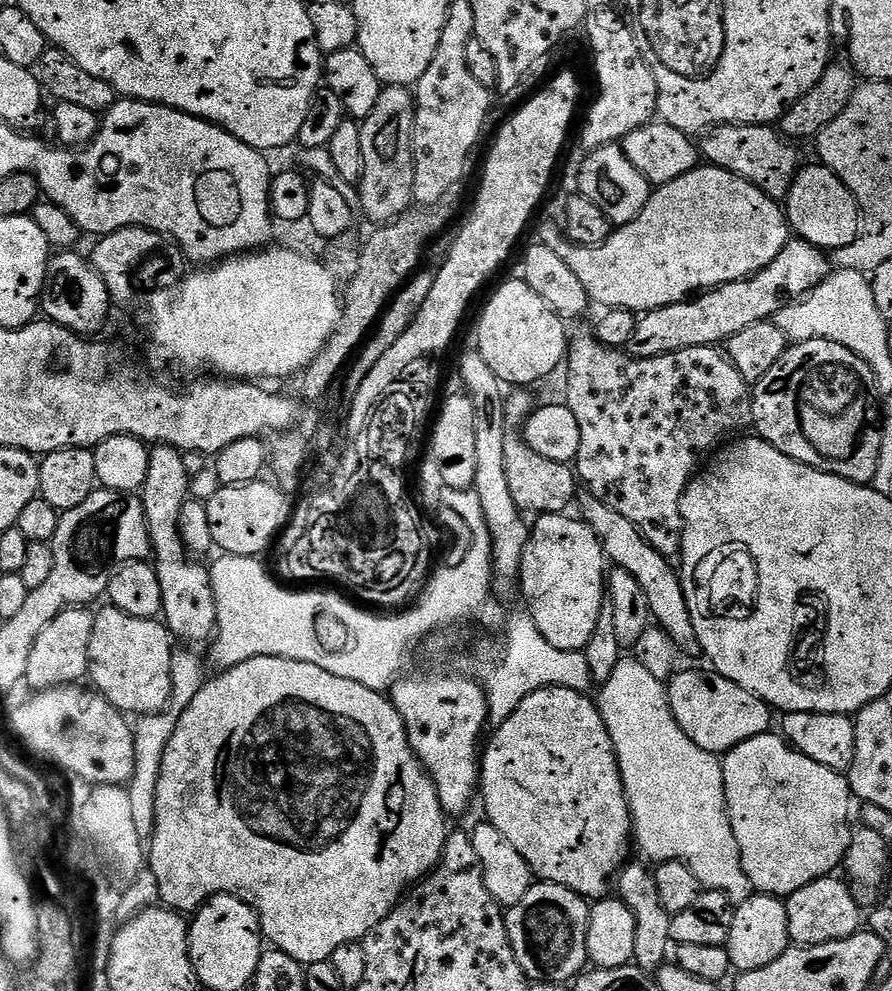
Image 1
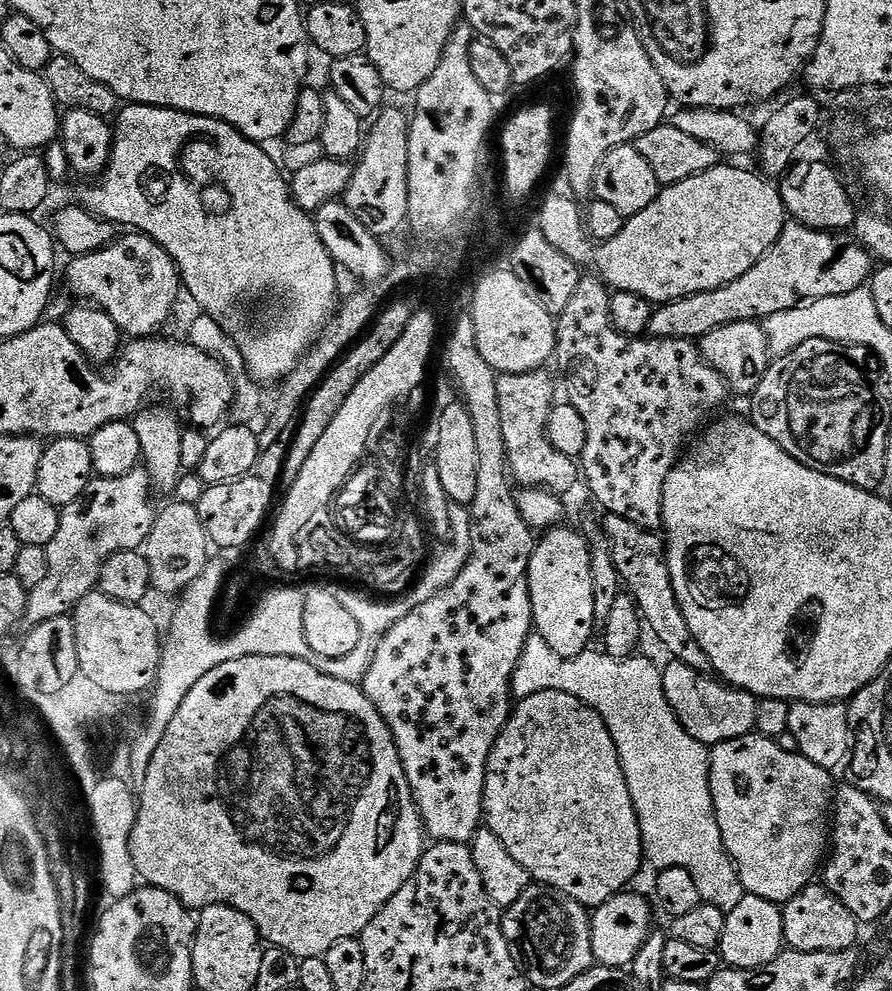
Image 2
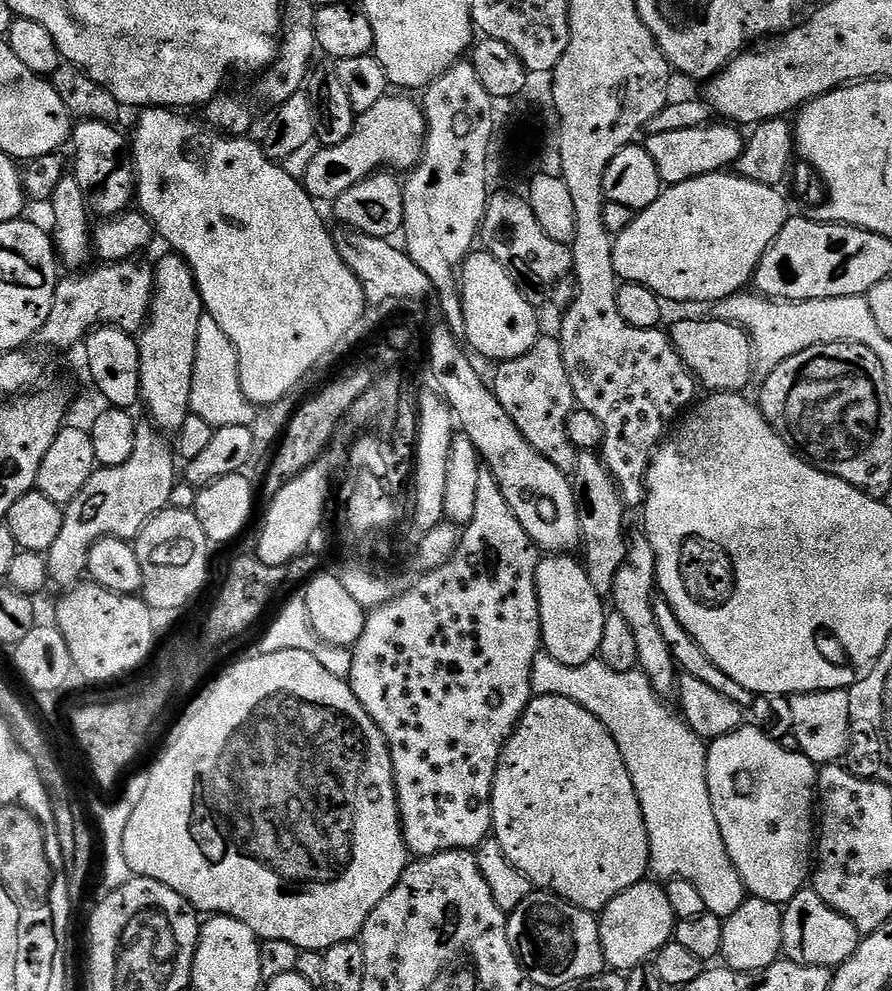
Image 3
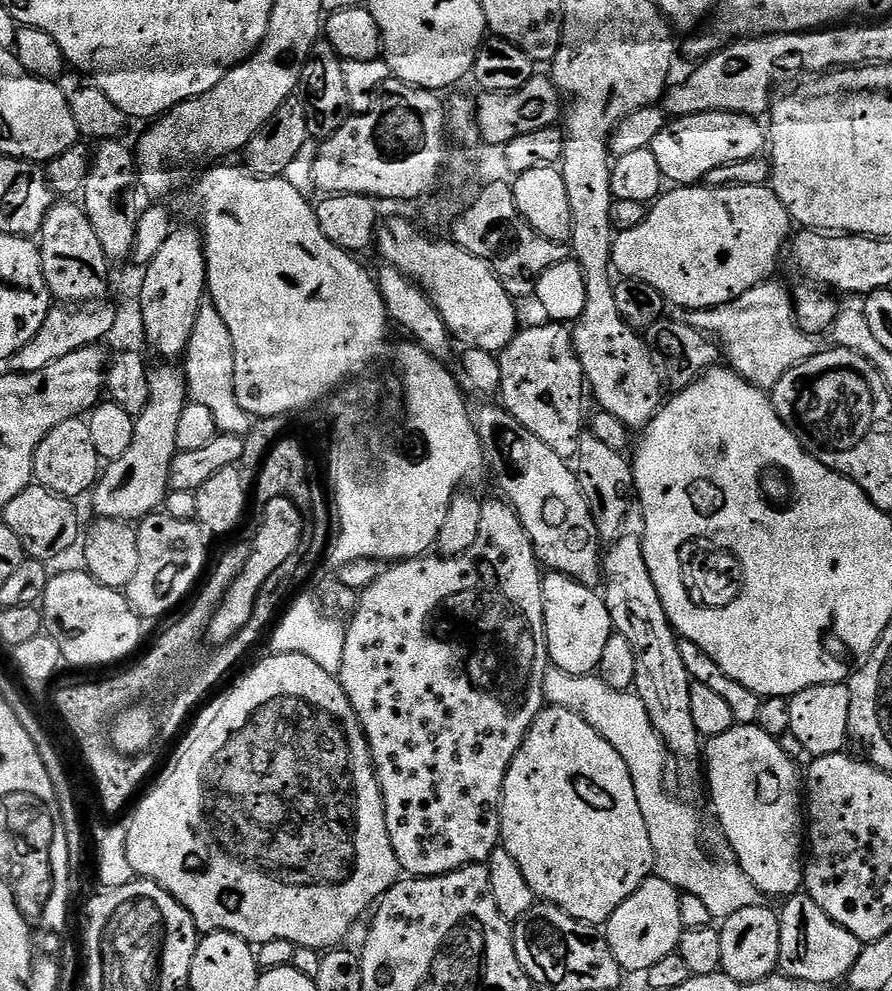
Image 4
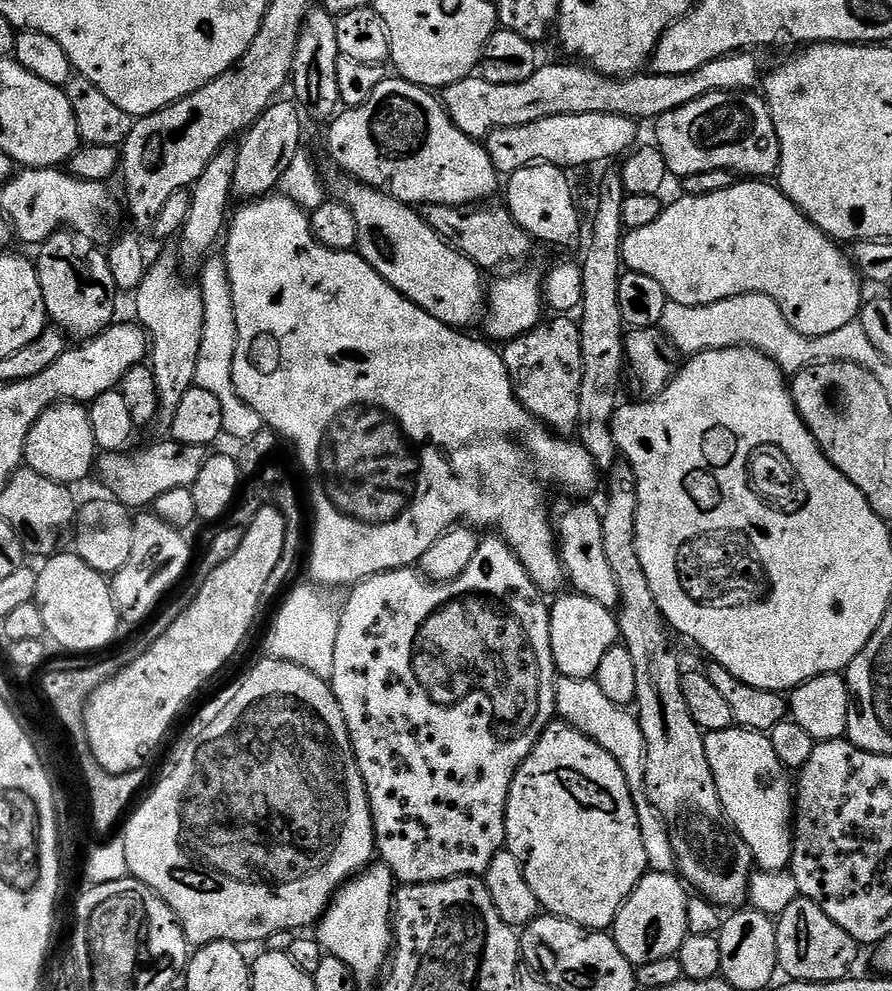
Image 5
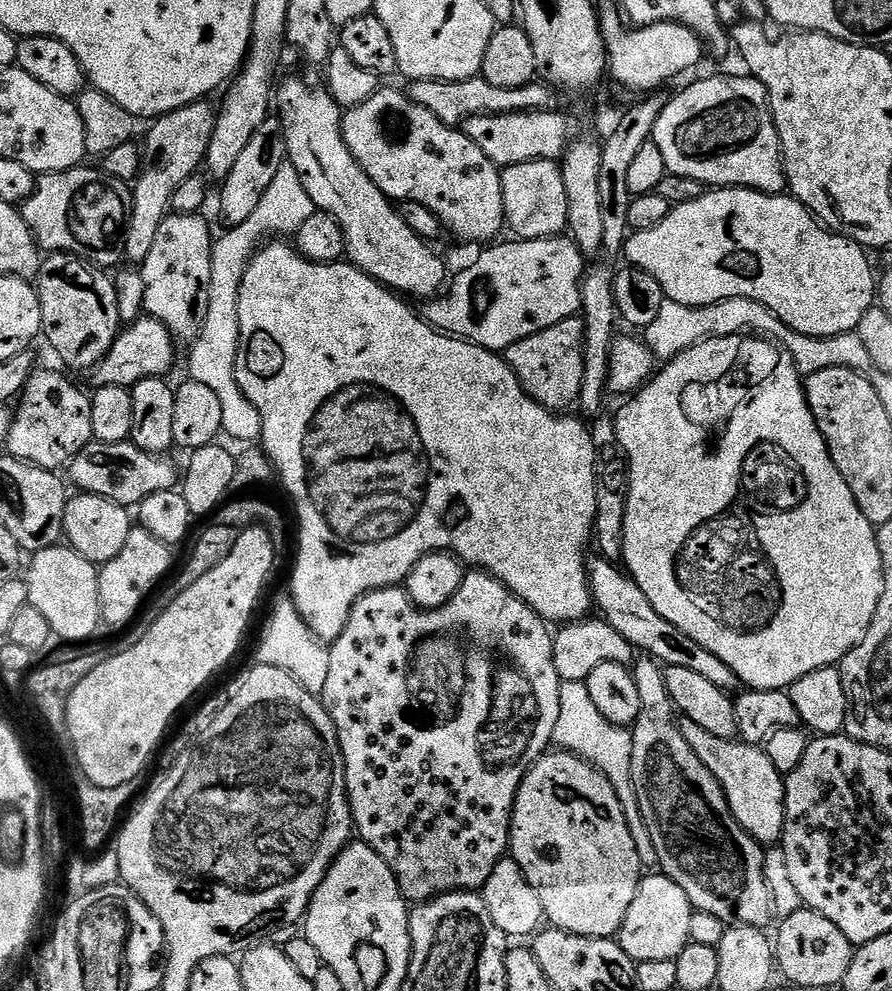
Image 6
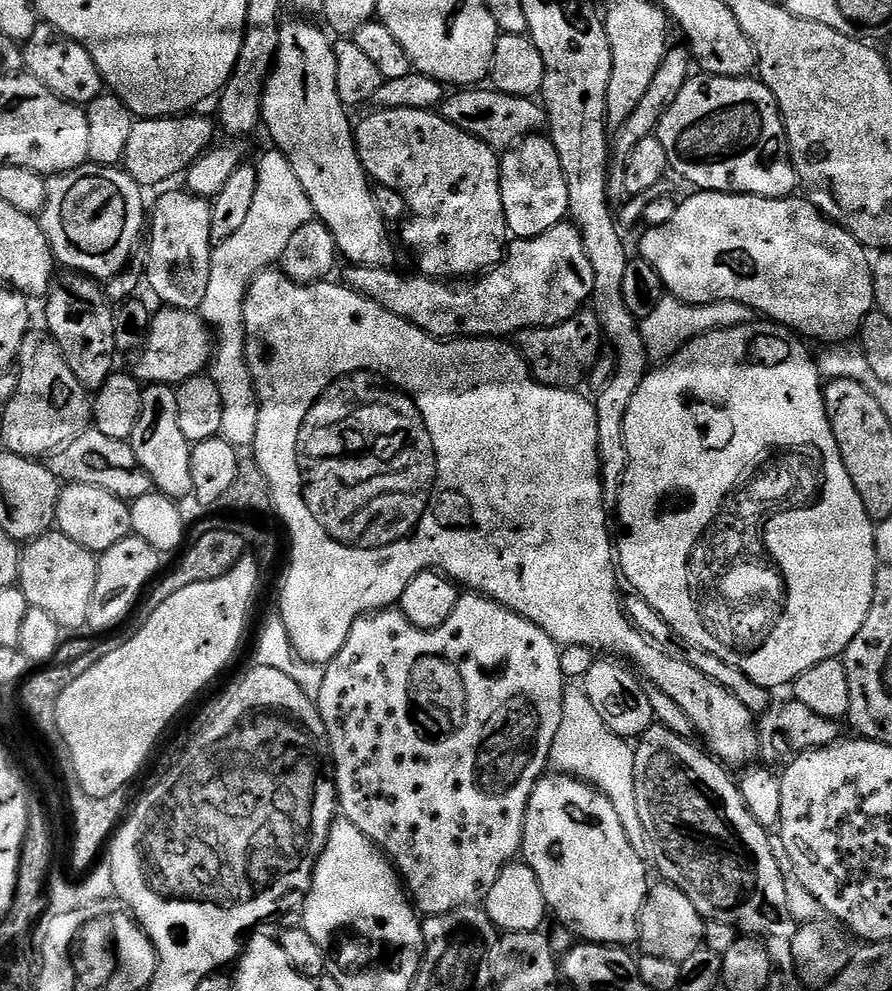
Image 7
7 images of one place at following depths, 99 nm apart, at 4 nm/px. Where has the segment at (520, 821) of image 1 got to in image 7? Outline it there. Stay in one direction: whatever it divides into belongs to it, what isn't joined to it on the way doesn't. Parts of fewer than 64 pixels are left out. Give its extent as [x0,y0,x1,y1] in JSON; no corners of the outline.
[522,774,650,946]

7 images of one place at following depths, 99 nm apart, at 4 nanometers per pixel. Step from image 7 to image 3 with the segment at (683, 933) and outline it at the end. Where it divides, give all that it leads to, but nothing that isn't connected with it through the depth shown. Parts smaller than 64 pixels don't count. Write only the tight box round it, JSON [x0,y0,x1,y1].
[599,882,676,974]

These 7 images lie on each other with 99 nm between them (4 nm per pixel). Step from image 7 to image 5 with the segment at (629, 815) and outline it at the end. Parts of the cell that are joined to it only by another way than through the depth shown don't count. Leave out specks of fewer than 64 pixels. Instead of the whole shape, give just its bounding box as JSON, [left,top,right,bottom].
[556,678,676,872]

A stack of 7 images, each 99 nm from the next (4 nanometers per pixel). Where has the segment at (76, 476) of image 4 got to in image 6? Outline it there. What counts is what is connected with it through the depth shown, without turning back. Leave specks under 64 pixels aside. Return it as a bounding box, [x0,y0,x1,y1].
[6,370,92,470]

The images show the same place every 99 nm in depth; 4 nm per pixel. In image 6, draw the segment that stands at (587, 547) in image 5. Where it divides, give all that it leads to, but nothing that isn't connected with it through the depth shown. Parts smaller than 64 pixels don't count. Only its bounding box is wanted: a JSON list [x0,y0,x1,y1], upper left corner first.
[588,559,741,690]

